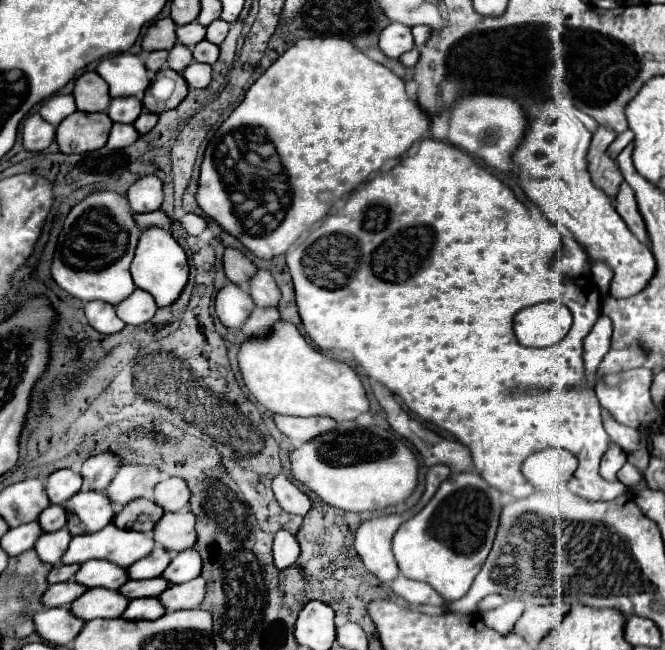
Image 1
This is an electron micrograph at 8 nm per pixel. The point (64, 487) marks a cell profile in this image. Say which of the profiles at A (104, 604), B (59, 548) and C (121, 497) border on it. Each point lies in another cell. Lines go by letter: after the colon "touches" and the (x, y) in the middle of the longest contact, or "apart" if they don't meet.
A: apart
B: apart
C: apart

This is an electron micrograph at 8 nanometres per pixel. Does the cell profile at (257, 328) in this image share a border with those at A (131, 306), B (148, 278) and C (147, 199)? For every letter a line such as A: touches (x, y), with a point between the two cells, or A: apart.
A: apart
B: apart
C: apart

